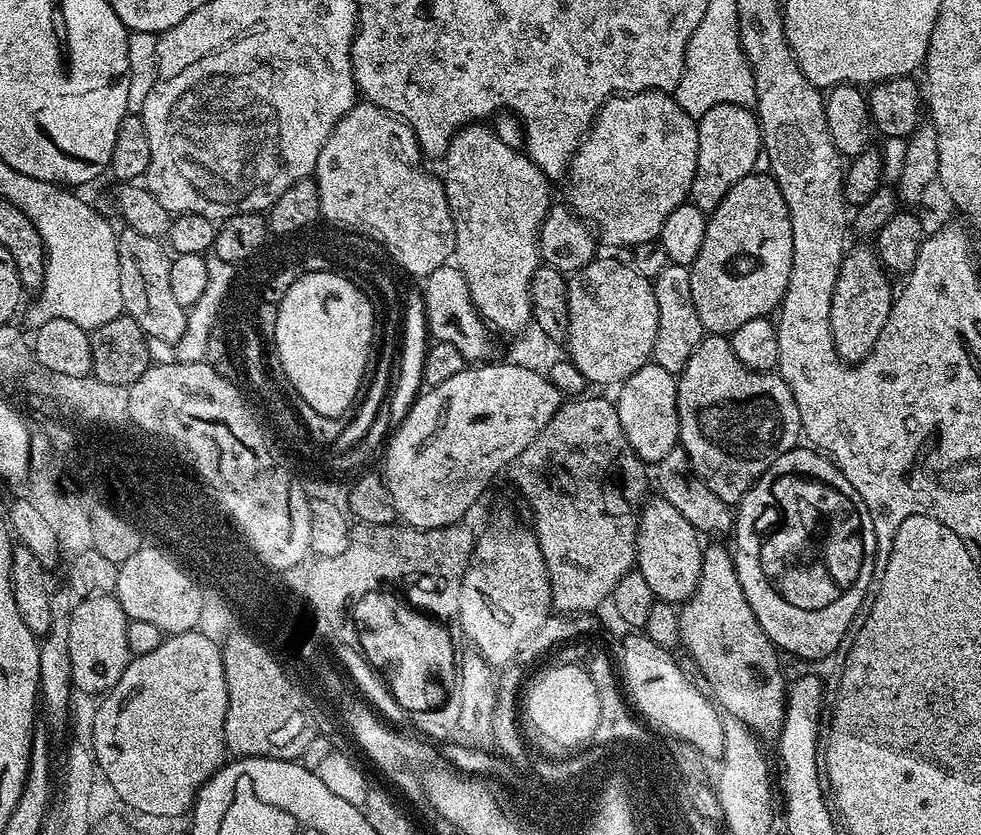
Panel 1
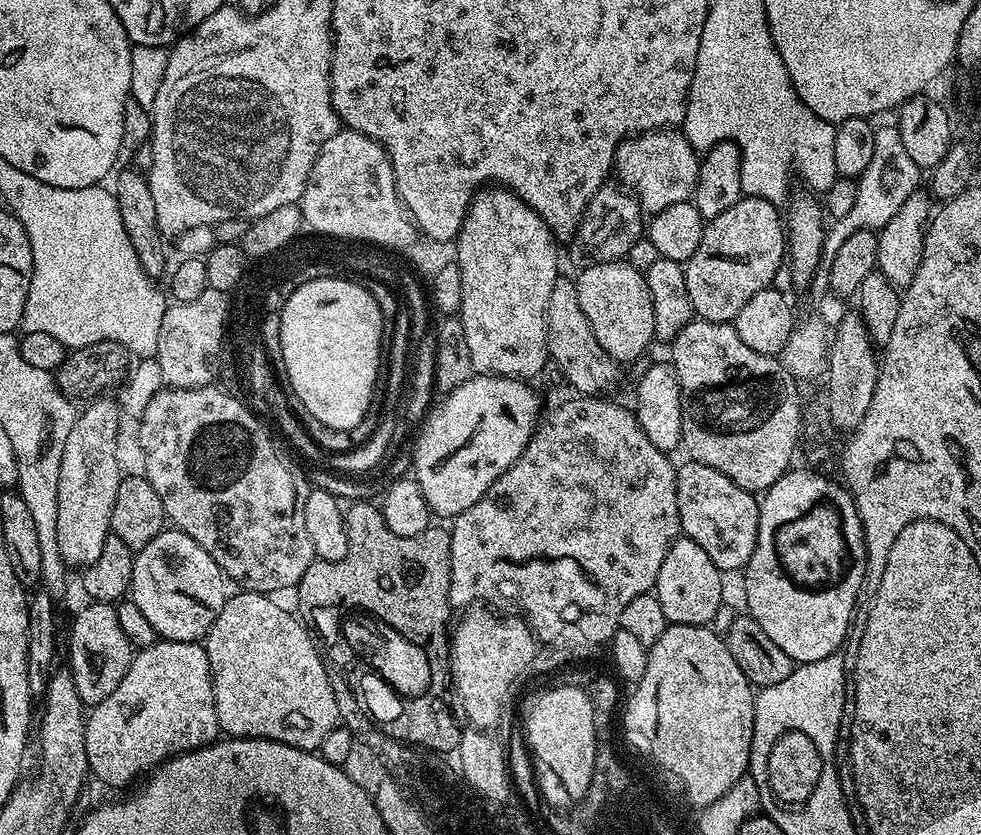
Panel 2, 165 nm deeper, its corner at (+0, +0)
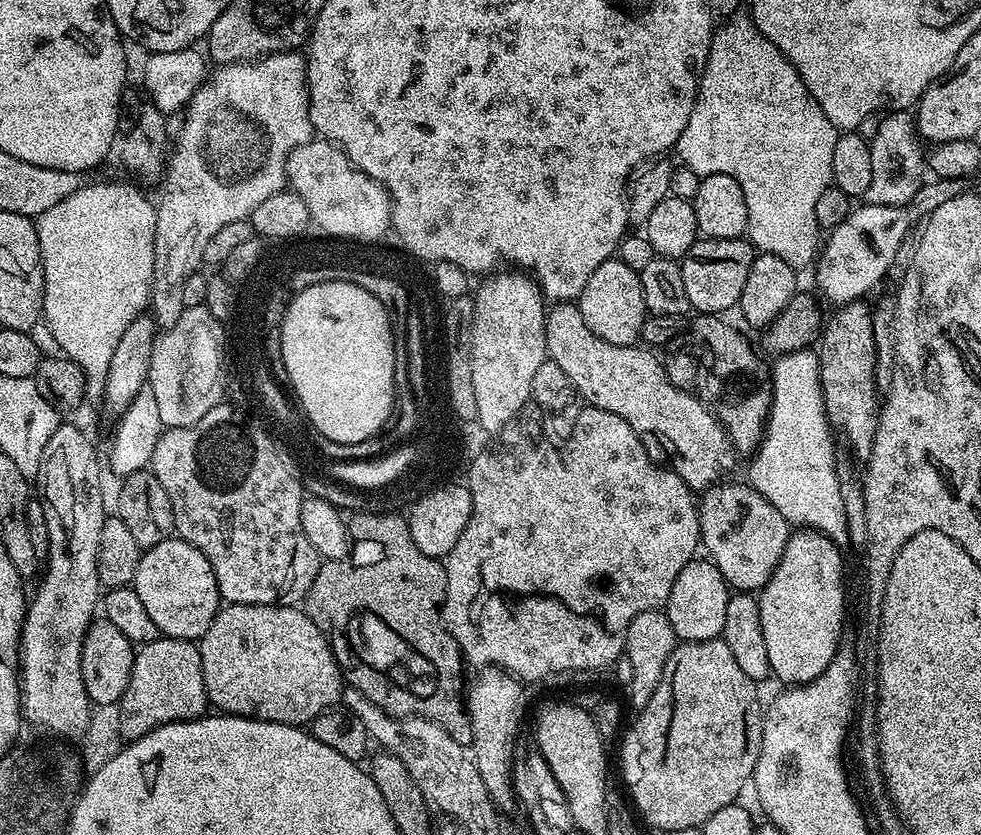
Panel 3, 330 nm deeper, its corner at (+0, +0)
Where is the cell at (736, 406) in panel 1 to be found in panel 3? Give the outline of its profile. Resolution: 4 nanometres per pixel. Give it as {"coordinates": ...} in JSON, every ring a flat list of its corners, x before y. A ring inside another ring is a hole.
{"coordinates":[[701,313,690,328,690,338,694,342,692,346,699,366,699,378,697,380,697,393,702,401,712,409,712,412,728,432,729,440,737,453,753,453,763,440,764,427,768,421,769,410,772,406,772,378,769,365,757,352,757,349,742,336,739,329,723,322,719,315,713,313]]}

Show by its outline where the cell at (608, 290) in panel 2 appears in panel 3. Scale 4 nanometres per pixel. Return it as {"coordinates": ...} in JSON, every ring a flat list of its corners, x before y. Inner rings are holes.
{"coordinates":[[618,259,607,260,590,274,590,282,582,290,578,297,580,313,586,318,586,326,598,334,606,342,610,342,619,348,635,345,640,340,640,331,645,316,649,315,648,307,642,294,642,282,640,274,630,270]]}

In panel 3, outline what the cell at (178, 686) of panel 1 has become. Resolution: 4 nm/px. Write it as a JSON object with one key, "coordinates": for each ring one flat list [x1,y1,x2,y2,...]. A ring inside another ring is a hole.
{"coordinates":[[161,638,139,645,128,688,120,700,121,737,131,742,150,730,179,720,198,720,209,711,200,649,191,640]]}

